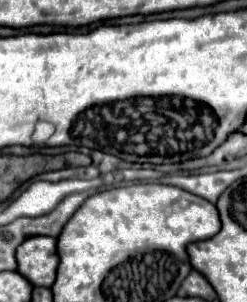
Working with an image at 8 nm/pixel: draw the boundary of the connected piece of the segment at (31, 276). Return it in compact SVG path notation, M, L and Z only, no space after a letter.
M32 236L16 250L18 272L34 286L52 286L58 268L56 238Z

